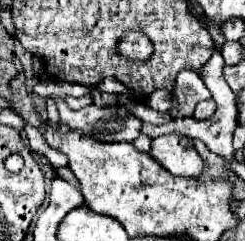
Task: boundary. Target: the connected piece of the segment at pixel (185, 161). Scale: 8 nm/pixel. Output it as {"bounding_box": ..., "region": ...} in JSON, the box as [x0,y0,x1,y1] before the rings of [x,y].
{"bounding_box":[149,134,203,176],"region":[[[165,134],[153,138],[149,152],[165,170],[175,176],[199,176],[203,170],[203,160],[199,158],[189,136],[183,134]]]}

